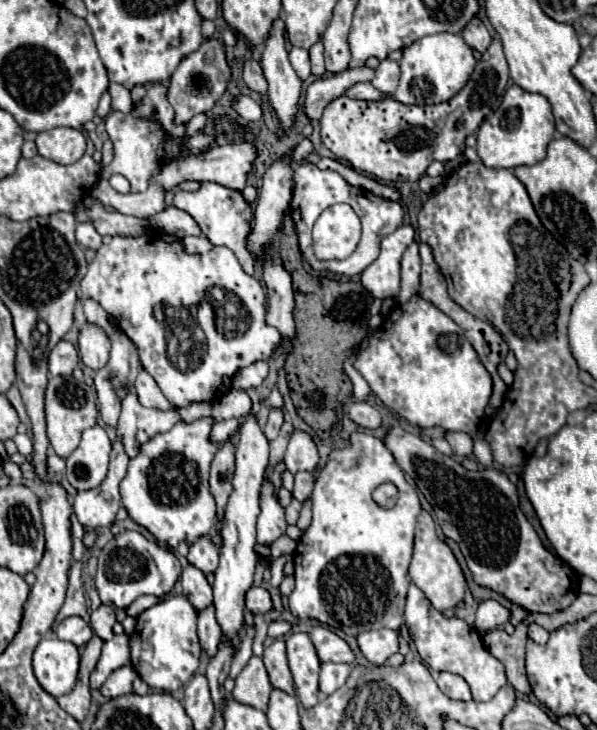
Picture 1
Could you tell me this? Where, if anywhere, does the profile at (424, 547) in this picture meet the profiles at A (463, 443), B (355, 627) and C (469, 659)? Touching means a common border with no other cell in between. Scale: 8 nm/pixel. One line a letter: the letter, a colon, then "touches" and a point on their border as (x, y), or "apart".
A: apart
B: touches (412, 546)
C: touches (427, 598)

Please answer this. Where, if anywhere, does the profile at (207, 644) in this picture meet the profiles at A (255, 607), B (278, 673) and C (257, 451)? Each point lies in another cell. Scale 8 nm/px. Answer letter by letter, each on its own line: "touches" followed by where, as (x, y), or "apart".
A: apart
B: apart
C: touches (216, 619)

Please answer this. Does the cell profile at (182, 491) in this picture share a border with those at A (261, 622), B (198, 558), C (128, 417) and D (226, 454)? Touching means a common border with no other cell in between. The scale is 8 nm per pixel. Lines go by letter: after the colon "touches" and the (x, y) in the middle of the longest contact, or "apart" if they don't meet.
A: apart
B: touches (199, 536)
C: touches (152, 437)
D: touches (208, 482)

